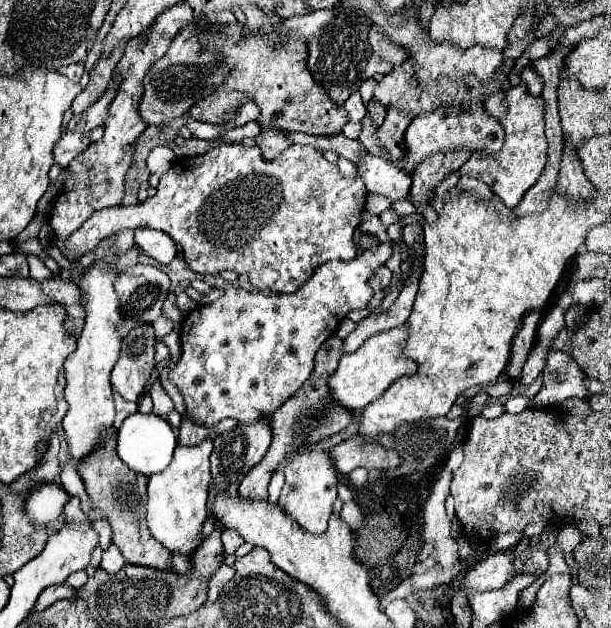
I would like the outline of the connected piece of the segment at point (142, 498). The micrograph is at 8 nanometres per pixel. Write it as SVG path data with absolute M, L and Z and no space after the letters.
M115 433L105 441L105 445L93 451L81 461L81 479L87 487L87 495L97 509L103 511L105 519L113 529L113 543L121 549L123 557L131 565L145 565L159 571L171 569L171 553L165 551L151 535L145 525L145 505L147 505L147 477L131 471L115 453Z

